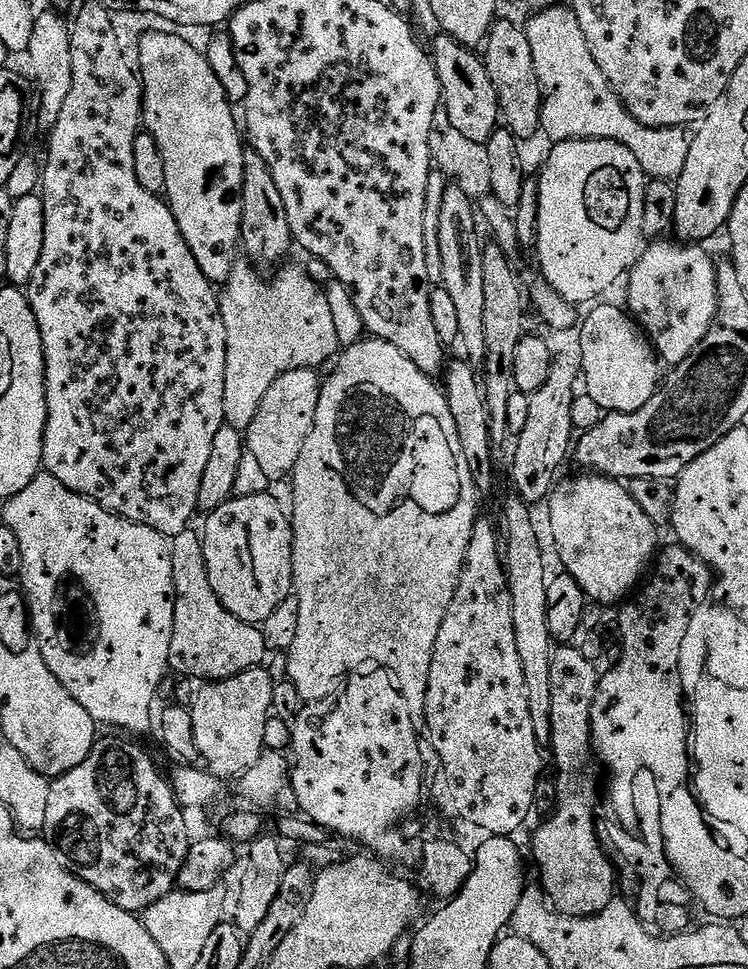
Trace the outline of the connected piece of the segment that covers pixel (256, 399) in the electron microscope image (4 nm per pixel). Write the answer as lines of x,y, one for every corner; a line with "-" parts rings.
237,262
218,296
228,343
226,394
222,402
224,423
243,434
254,422
266,390
274,386
279,376
295,368
319,369
342,348
330,315
327,291
319,288
302,269
283,268
275,273
272,284
267,284
251,263

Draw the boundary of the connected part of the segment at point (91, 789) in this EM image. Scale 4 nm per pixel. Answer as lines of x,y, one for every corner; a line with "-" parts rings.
108,736
105,740
104,737
97,739
86,762
82,762
82,766
74,766
74,770
70,770
64,776
57,776
51,781
42,839
51,846
67,872
74,873
79,880
86,882
94,890
98,890
106,899
114,902
114,906
133,914
143,914
147,908
154,906
154,902
166,898
166,894
170,894
176,888
178,870
182,870
182,862
186,862
190,843
188,824
184,821
184,816
186,816
185,809
181,808
180,803
176,801
176,793
173,792
171,783
156,769
155,762
138,745
131,744
128,740
119,740
116,736

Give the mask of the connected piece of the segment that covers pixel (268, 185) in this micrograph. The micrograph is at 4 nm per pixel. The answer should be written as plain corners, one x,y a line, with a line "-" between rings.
251,150
245,151
244,154
240,244
243,253
245,250
249,256
247,259
260,270
272,267
275,269
281,263
279,260
294,248
290,222
286,218
286,202
282,202
282,194
278,194
278,186
274,186
274,178
268,169
268,163

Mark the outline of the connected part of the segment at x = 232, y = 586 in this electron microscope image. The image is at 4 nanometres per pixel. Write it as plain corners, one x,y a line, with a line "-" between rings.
236,496
233,500
228,500
225,504
220,504
208,516
208,521
204,524
204,532
202,531
202,539
204,542
204,557
206,558
206,574
210,578
210,586
214,586
214,594
218,594
218,602
222,606
226,606
226,610
230,610
230,614
234,614
234,618
238,618
247,624
263,625
263,620
268,620
280,607
284,604
284,599
293,595
292,586
292,521
289,513
275,500
272,496

